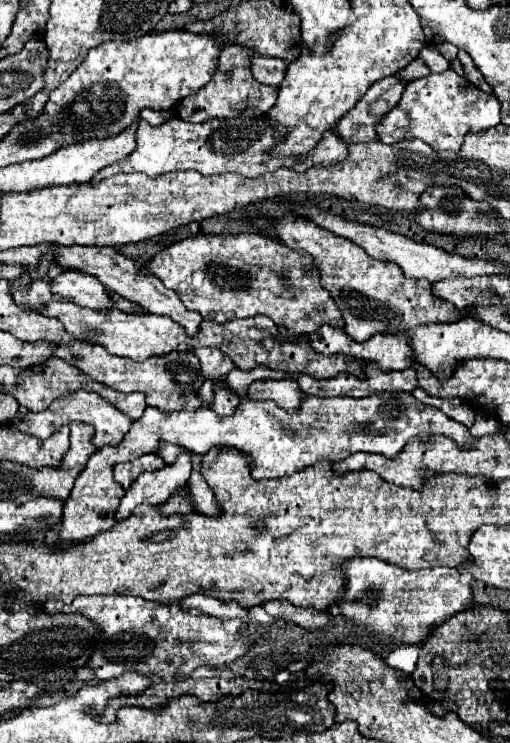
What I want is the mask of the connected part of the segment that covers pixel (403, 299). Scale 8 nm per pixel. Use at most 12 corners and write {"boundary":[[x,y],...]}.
{"boundary":[[309,219],[273,229],[315,259],[321,285],[367,341],[387,327],[451,323],[431,283],[405,279]]}

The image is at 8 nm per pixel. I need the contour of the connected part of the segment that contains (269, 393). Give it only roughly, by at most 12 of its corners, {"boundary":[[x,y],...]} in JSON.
{"boundary":[[292,376],[256,381],[249,399],[273,399],[295,409],[303,397]]}

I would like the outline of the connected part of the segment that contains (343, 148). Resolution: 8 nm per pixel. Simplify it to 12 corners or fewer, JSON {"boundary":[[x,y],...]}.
{"boundary":[[329,131],[313,149],[309,163],[295,163],[297,171],[345,159],[347,145]]}

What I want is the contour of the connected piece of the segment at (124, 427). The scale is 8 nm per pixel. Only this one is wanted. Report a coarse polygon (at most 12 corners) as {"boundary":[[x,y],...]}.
{"boundary":[[77,389],[13,427],[37,439],[81,421],[95,447],[119,445],[131,417],[101,395]]}

